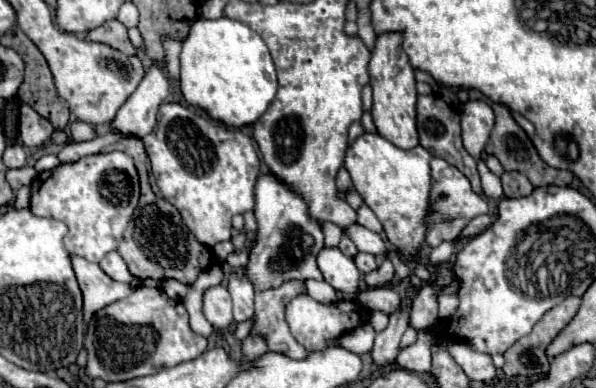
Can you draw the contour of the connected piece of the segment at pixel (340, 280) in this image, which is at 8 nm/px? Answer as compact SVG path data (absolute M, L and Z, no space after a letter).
M324 247L318 253L318 269L322 271L326 283L334 289L354 293L360 283L360 271L354 261L346 257L338 247Z

